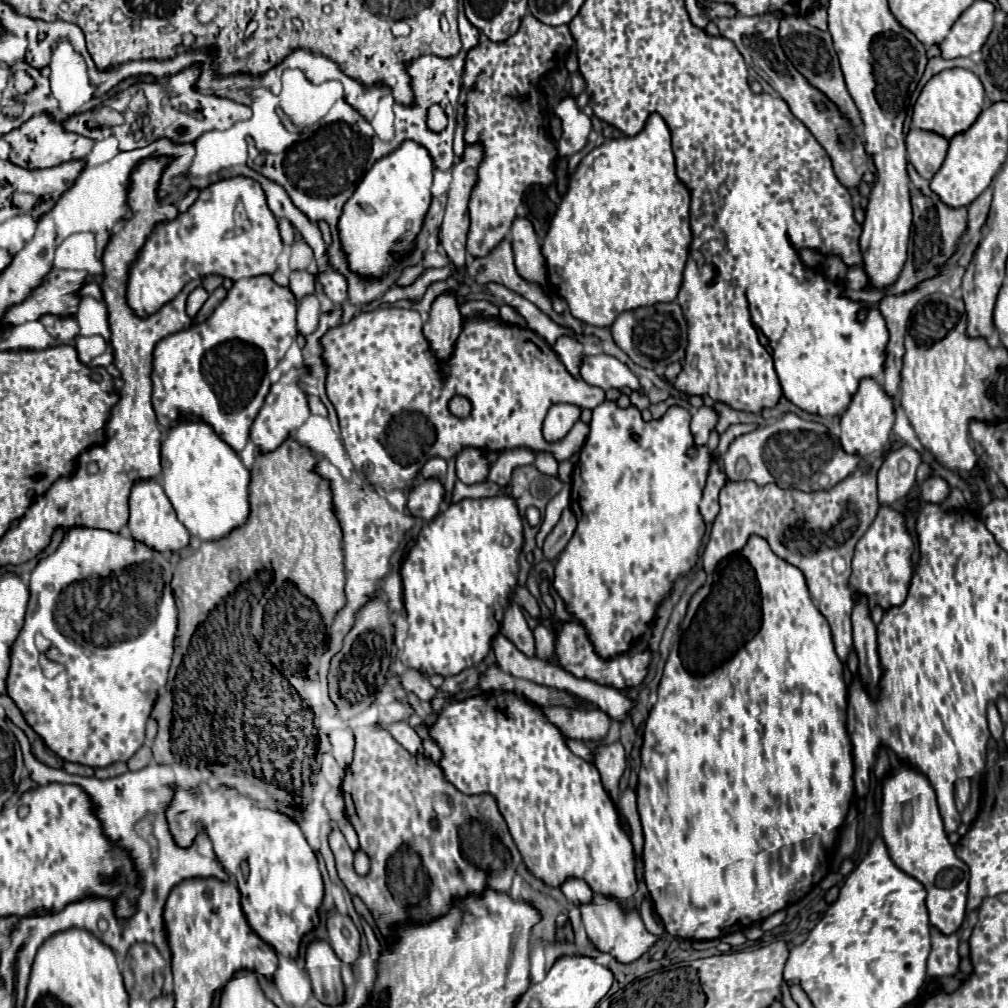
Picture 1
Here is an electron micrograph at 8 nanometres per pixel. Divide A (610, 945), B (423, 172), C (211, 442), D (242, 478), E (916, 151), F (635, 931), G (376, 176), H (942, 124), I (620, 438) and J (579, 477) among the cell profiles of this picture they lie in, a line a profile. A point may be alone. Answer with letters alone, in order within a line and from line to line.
A F
B G
C D
E
H
I J

